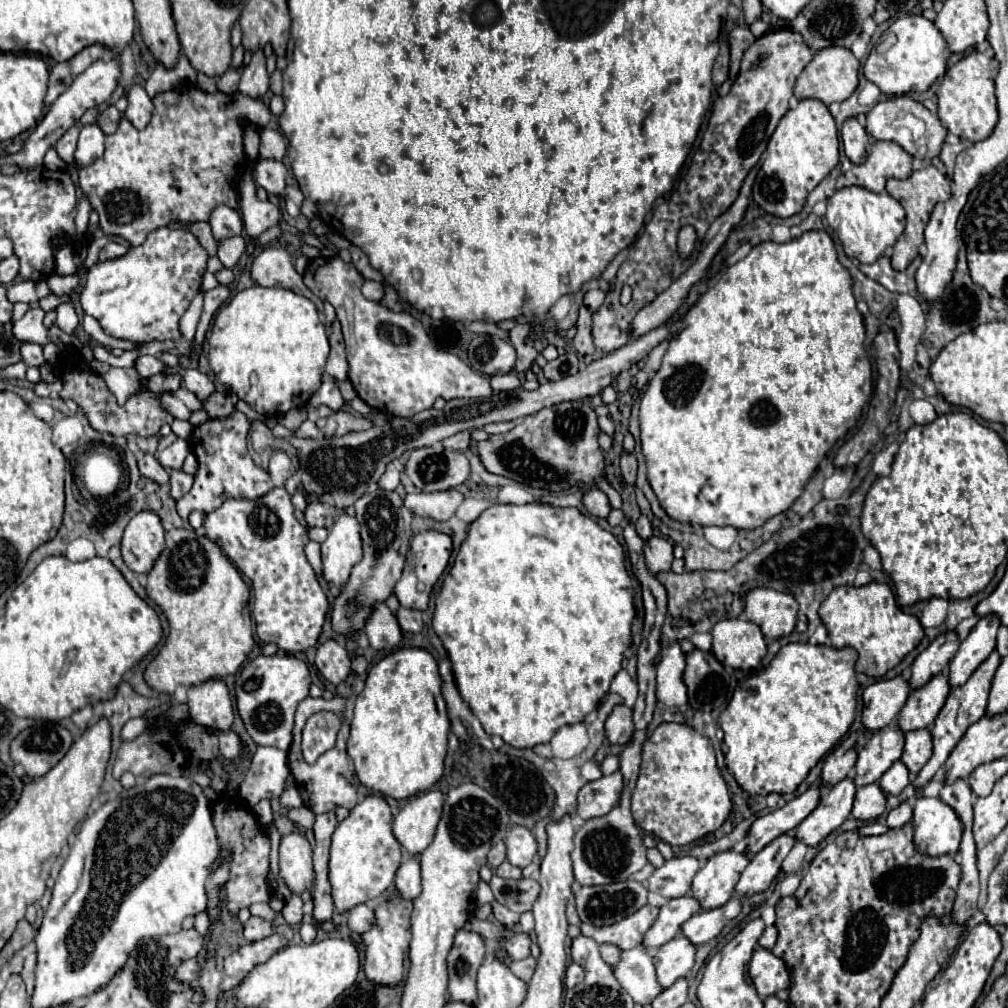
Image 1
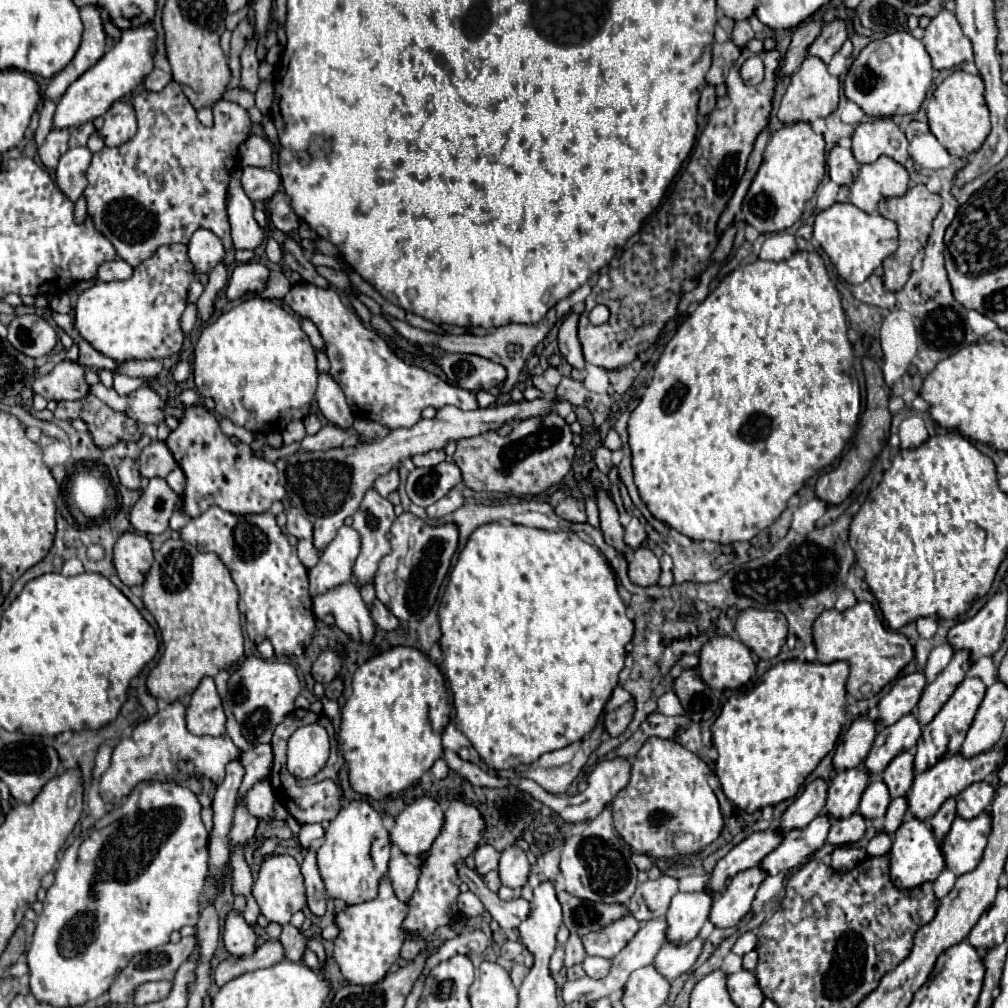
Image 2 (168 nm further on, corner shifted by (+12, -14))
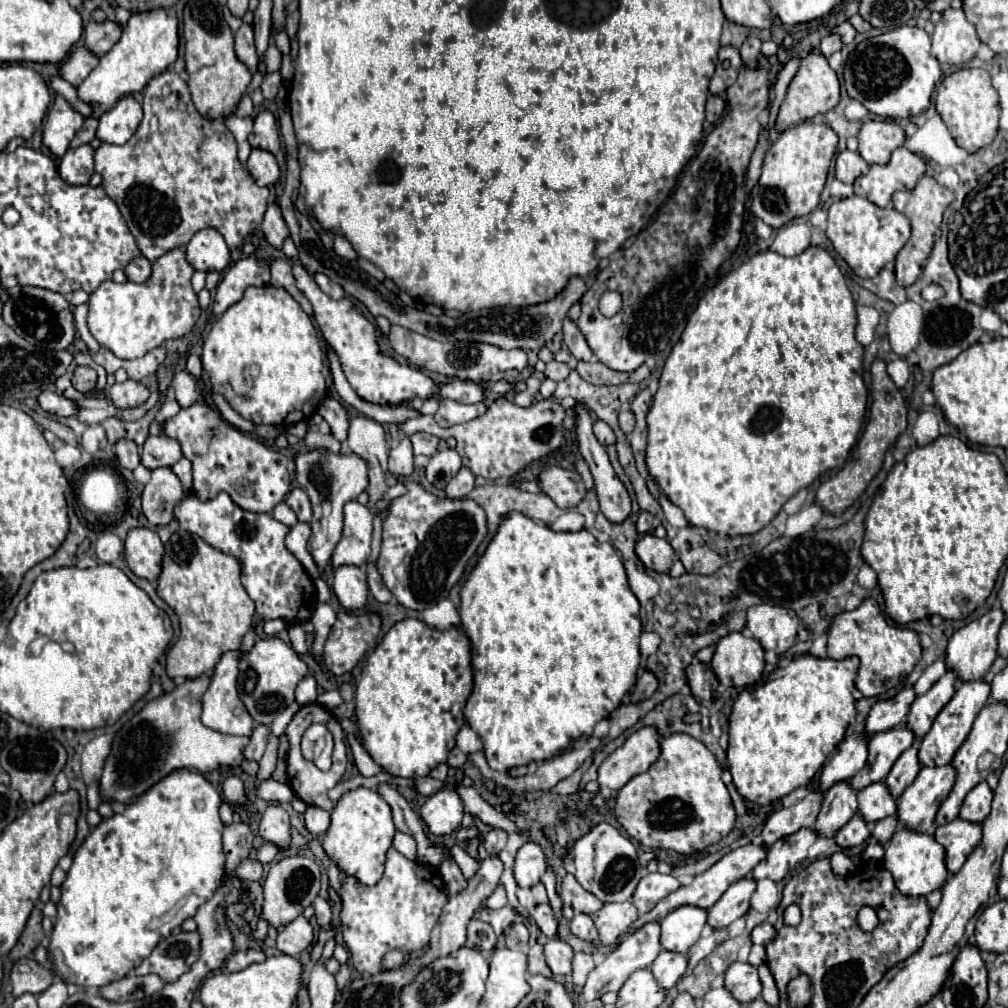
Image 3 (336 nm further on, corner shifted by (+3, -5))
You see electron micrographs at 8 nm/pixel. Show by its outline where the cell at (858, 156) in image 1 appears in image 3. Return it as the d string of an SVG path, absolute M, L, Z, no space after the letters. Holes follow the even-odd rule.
M842 151L836 157L836 179L844 183L852 183L856 177L866 175L870 165L858 155L858 151Z

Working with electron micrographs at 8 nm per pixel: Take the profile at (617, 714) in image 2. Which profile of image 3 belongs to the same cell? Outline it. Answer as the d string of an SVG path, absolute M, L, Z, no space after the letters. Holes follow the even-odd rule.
M644 671L642 677L636 681L634 689L630 691L630 703L642 703L642 701L646 701L656 691L656 687L658 687L658 681L656 681L654 673Z

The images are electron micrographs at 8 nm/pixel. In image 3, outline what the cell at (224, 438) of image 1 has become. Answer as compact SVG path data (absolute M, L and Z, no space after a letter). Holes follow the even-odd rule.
M198 401L188 409L180 409L176 417L166 421L164 433L176 439L184 457L192 461L194 495L198 499L208 501L220 491L226 491L242 509L256 513L270 513L282 499L286 499L292 483L288 457L232 427L208 403Z

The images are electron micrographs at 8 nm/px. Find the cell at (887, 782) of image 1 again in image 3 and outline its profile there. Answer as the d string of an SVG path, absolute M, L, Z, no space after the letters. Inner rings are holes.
M870 783L862 791L858 791L858 811L862 817L870 821L880 821L888 815L896 813L896 801L890 795L890 789L886 783Z

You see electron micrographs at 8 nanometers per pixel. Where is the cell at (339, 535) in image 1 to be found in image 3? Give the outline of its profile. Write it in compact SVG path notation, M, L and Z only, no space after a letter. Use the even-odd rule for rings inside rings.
M358 501L346 503L344 507L344 533L340 543L332 553L332 567L338 569L342 565L362 567L366 557L370 555L372 541L372 521L370 511Z

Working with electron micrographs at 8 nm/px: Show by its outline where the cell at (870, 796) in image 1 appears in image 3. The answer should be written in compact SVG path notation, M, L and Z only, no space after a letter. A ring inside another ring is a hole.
M856 813L838 833L836 833L836 843L846 849L846 847L856 847L860 843L864 843L870 837L870 829L866 825L866 821L862 819L860 813Z

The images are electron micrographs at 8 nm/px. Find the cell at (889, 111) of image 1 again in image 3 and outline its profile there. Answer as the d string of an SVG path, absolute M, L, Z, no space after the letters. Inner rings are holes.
M890 119L882 121L864 121L858 133L858 153L864 157L864 161L872 163L888 163L890 153L898 147L902 147L906 141L904 129Z

